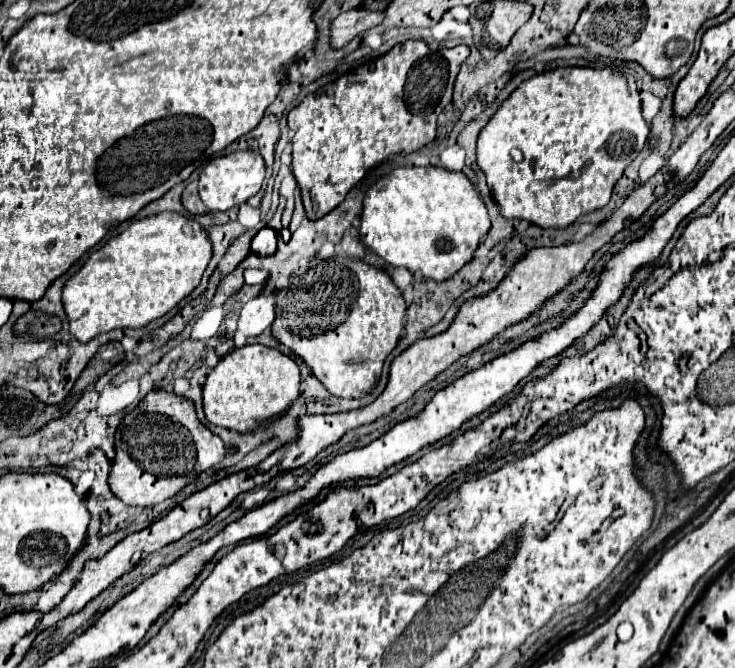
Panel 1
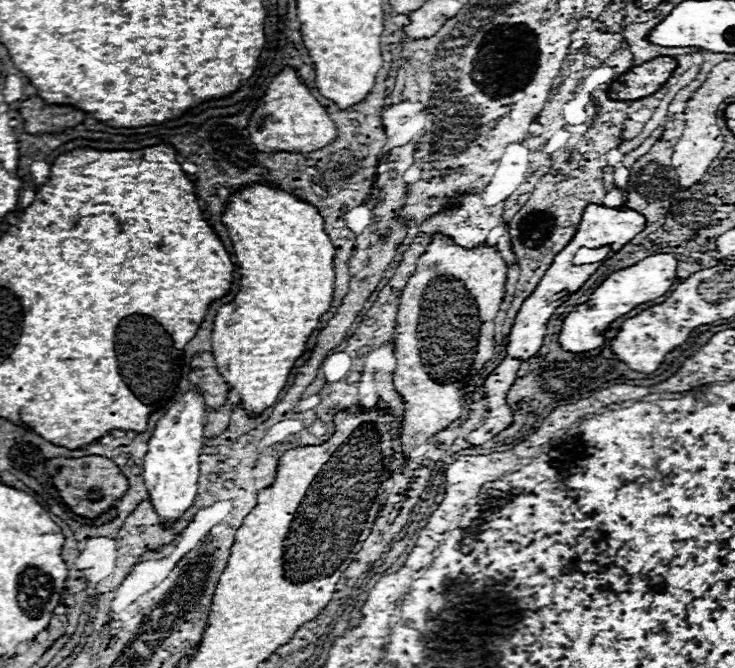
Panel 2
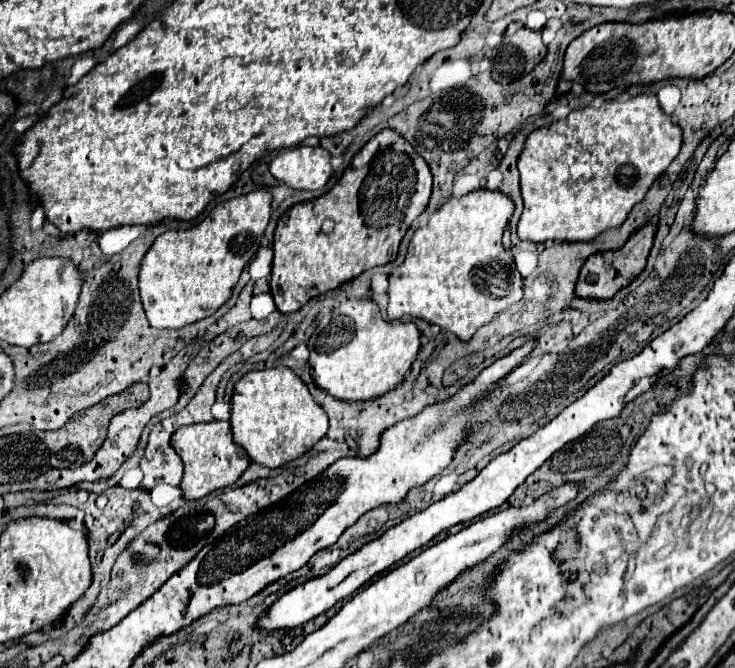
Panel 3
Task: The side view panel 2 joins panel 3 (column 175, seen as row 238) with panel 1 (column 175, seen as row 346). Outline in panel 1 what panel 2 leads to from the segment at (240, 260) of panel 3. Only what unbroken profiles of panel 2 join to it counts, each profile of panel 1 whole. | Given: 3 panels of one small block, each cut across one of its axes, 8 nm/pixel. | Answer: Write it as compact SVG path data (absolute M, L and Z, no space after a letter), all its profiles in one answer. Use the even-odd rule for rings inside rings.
M160 212L142 220L134 220L126 230L112 236L100 250L92 252L82 268L66 280L62 290L64 312L70 322L70 334L82 344L94 336L116 328L142 328L148 322L170 312L184 296L188 296L202 278L212 258L212 244L204 228L178 212Z

